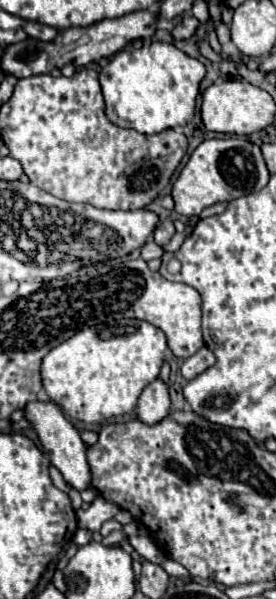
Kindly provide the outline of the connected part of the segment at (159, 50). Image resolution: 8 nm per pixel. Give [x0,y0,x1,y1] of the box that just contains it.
[99,41,203,135]

